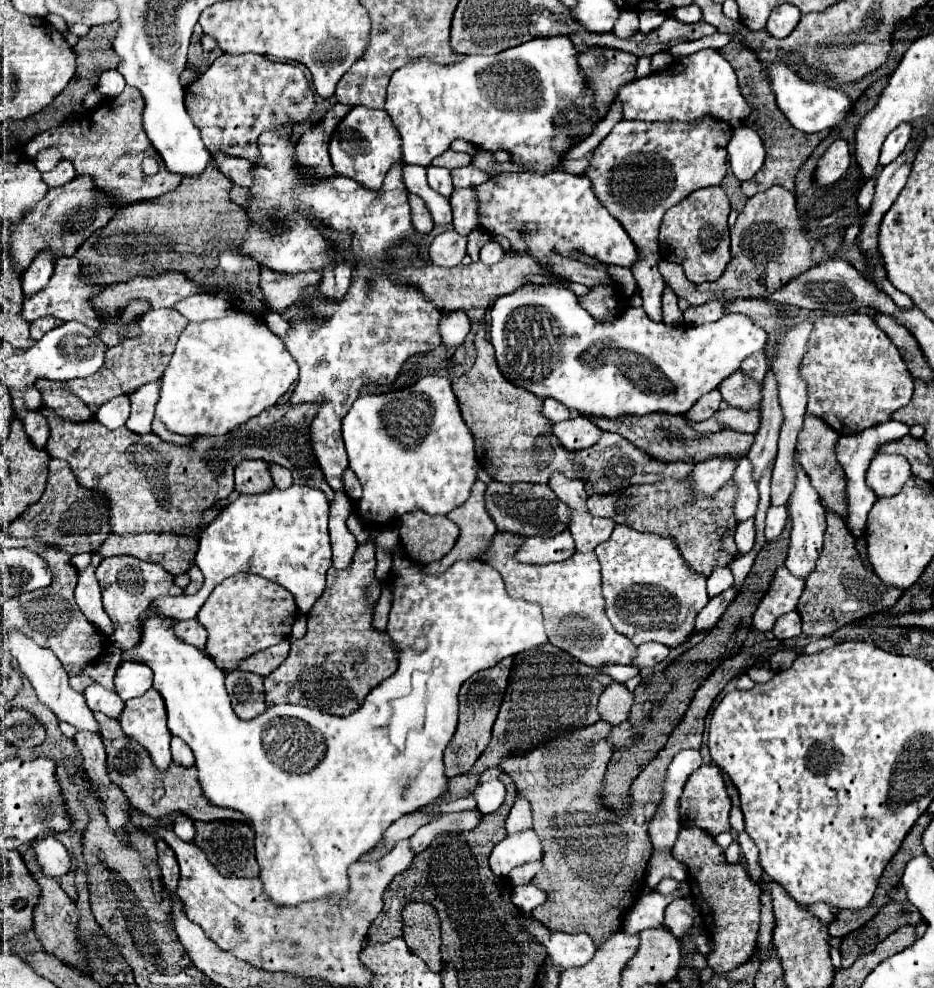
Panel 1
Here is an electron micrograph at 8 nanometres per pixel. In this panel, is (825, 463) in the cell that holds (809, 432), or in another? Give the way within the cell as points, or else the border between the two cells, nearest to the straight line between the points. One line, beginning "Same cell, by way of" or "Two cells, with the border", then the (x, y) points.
Same cell, by way of (824, 438)

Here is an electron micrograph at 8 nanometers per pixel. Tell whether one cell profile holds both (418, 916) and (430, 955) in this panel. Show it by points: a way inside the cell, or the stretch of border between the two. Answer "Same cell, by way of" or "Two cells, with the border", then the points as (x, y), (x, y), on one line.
Same cell, by way of (425, 936)

